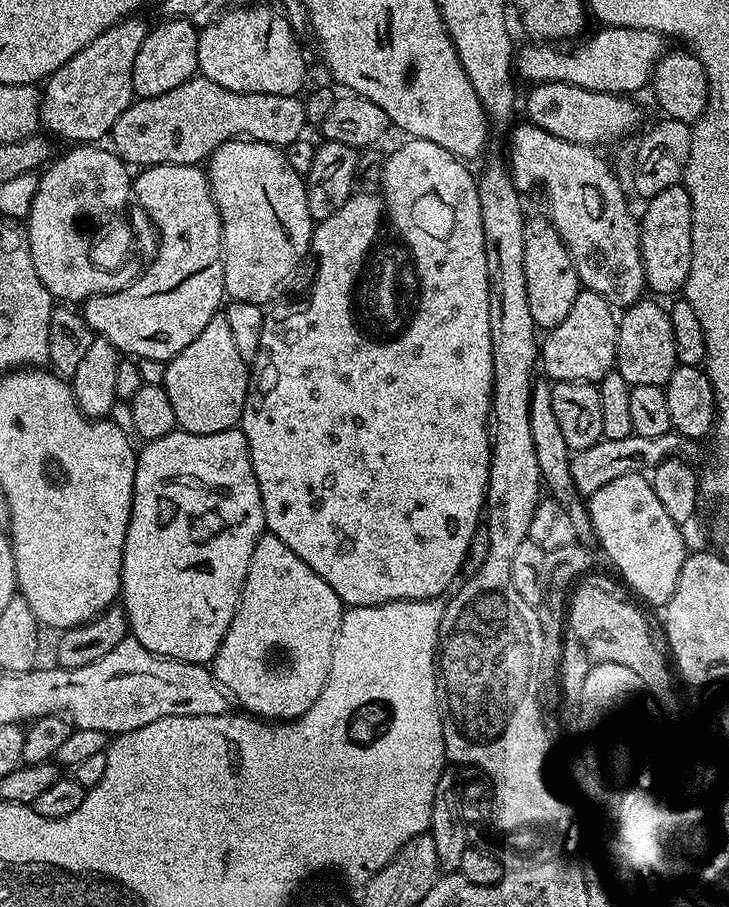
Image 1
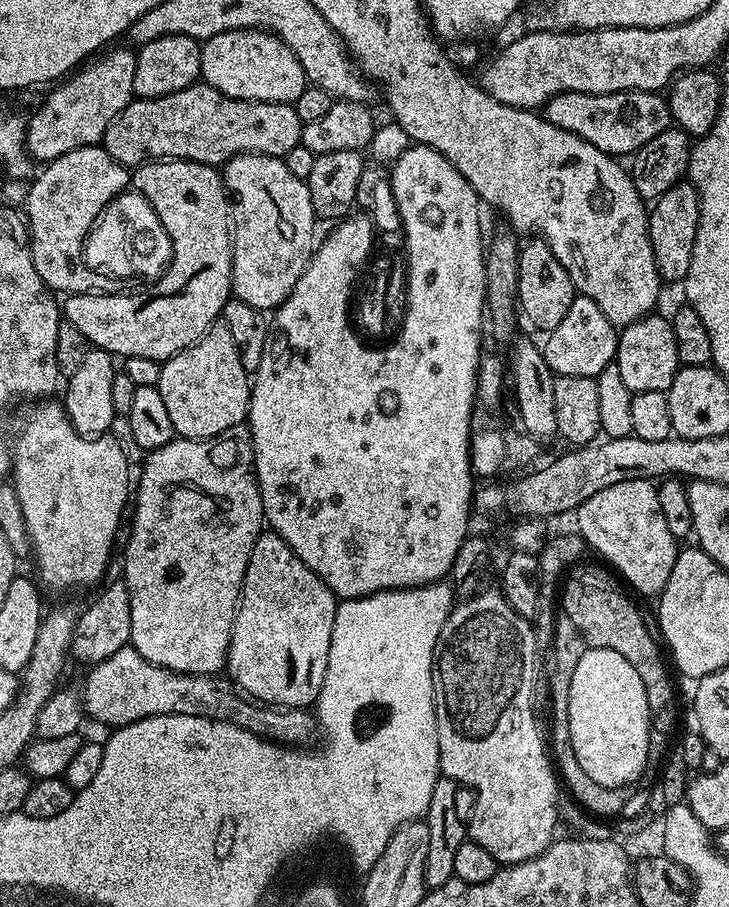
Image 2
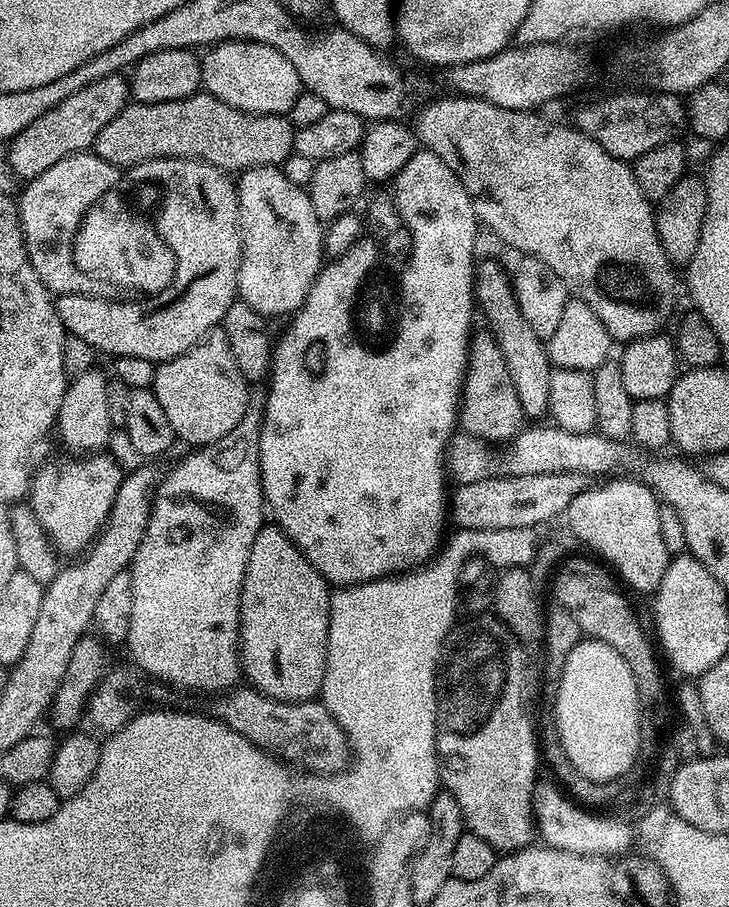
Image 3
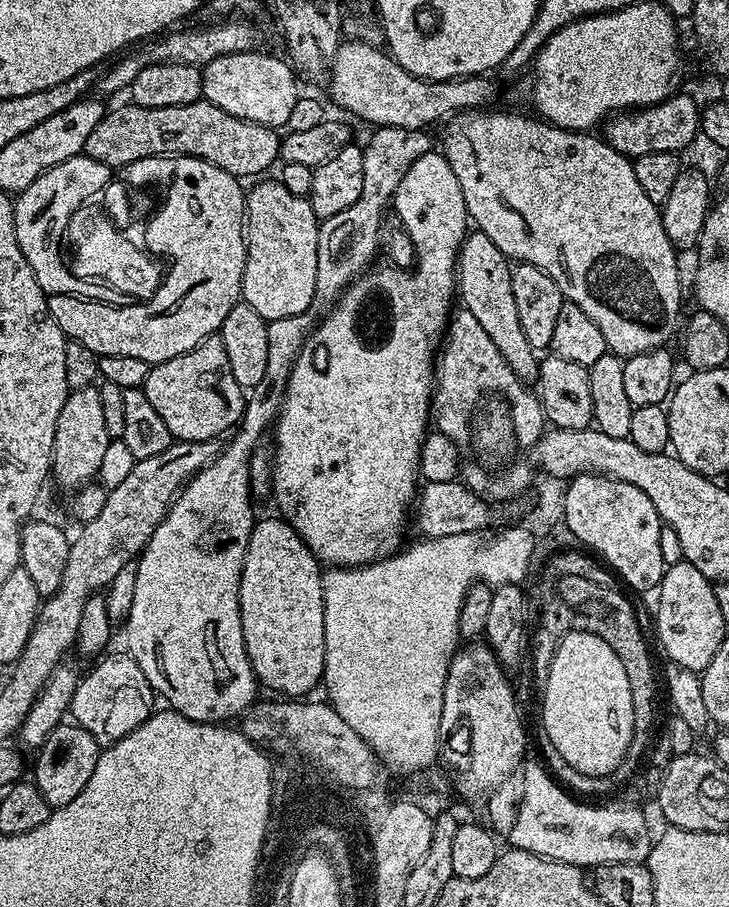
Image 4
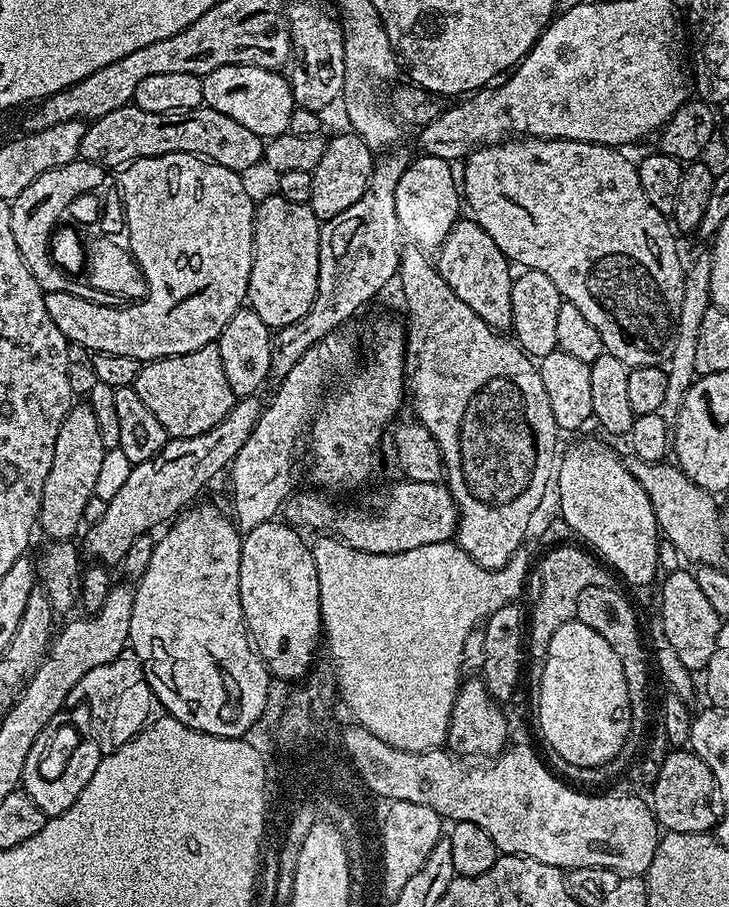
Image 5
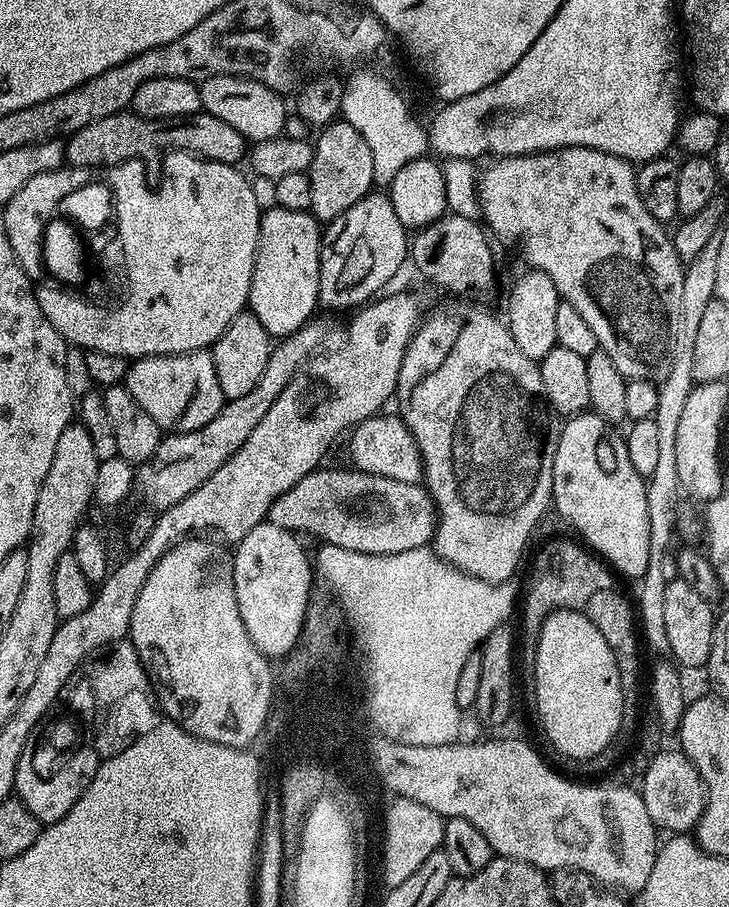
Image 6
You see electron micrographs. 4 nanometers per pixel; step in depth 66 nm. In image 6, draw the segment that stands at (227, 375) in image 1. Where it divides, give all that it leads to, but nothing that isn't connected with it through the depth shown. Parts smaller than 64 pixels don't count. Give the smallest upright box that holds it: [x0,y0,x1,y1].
[124,351,226,433]

